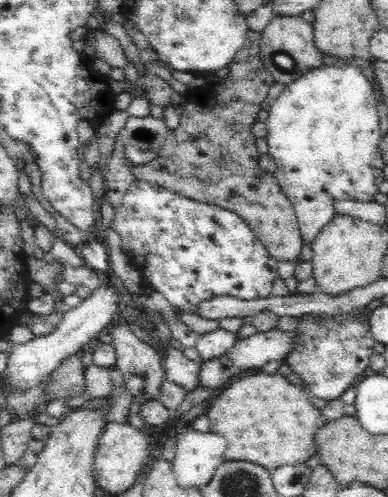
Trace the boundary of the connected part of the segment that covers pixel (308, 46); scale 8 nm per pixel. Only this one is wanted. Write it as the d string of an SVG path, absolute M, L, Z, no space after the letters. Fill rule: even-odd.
M296 16L274 17L262 31L261 58L276 82L287 85L311 68L322 66L324 54L317 48L312 24Z

